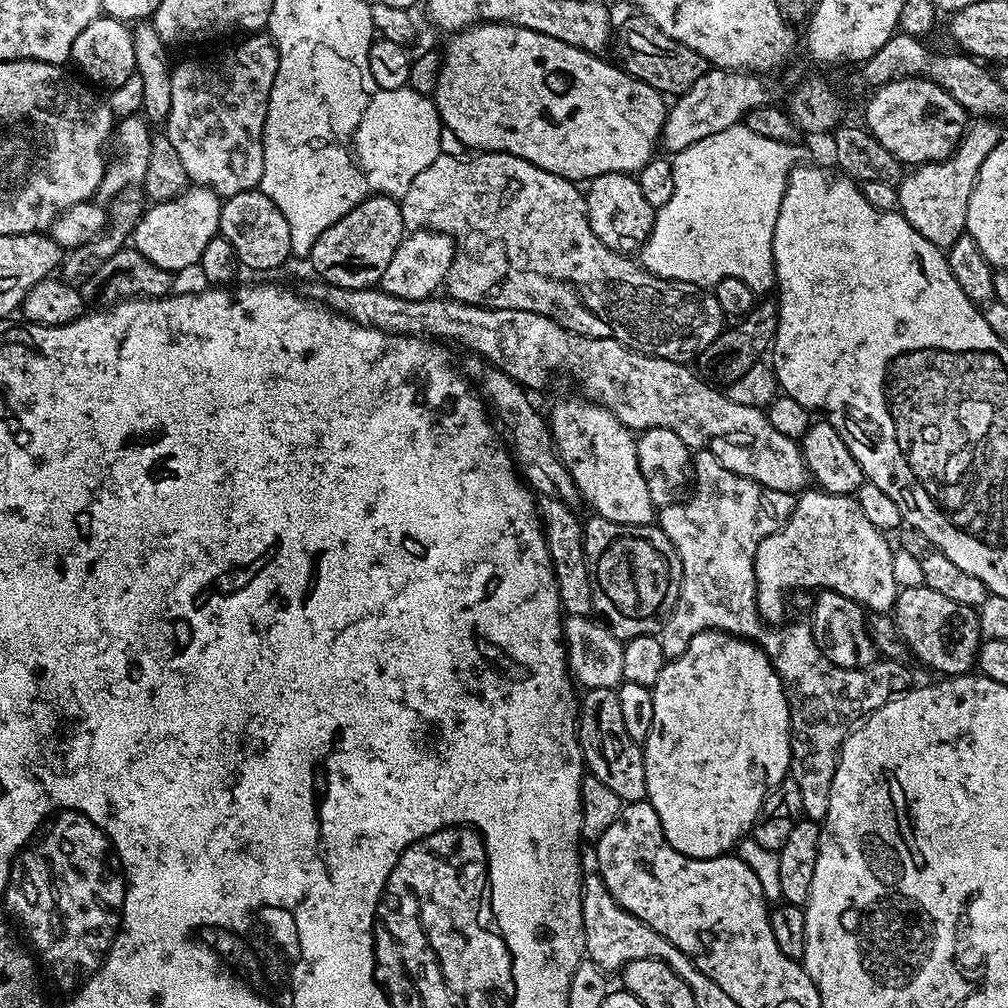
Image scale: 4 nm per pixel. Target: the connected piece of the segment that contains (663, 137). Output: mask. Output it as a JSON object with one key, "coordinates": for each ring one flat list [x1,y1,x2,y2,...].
{"coordinates":[[715,66,709,67,708,72,706,74,702,74,702,78,698,78,698,82,694,82,694,86,690,86,690,90,688,92,683,92,680,96,675,97,671,101,670,107,668,109,667,114,664,116,664,125,662,126,662,130,660,131,660,144,662,145,663,151,664,148,665,153,675,154,681,152,682,150,686,150,686,146,694,146,694,142,702,142,702,138,710,138,710,134,718,134,721,130,726,130,730,126,734,126,735,124,741,123,744,117,748,116,750,110,754,110,755,108,761,108,762,106,766,106,767,104,772,104,775,101,776,96,776,84,764,74,753,74,751,72,745,72,743,70,733,70,730,68,717,68]]}

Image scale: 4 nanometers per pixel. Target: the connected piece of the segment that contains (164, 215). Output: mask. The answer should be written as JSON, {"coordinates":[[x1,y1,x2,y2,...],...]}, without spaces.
{"coordinates":[[189,186,181,196,145,207,132,231,131,243,139,252,146,254,154,266,162,266,162,270,179,274,187,268,195,269,200,263,202,252,219,233,221,203,221,197,210,189]]}

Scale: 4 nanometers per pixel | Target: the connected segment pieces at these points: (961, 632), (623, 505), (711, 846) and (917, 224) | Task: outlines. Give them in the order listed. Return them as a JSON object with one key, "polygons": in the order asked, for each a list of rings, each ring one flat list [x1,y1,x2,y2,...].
{"polygons":[[[926,587,903,588,896,596,894,609,896,628,908,651,928,668,940,672,941,677,962,676,973,671,976,653,980,651,980,617,977,609,953,602,938,590]],[[580,394,575,395,568,396,553,406,550,427,552,441,556,443,556,455,566,466,566,470,572,481,575,482,581,497,592,503,591,511,595,515,606,518,610,522,618,522,619,524,653,523,654,492,650,487,650,481,645,478,638,466,637,437,634,435,633,429,625,426,609,408,597,404,595,399,585,398]],[[703,632,698,634,686,646,686,650,676,660,669,660,664,665,662,674,658,674,658,682,652,687,654,702,654,720,650,726,649,736,642,743,644,749,644,765,646,766,646,797,658,814,658,822,662,822,662,830,666,834,666,842,674,846,678,854,686,854,690,858,709,860,715,856,731,853,741,840,751,833,756,824,758,814,762,810,762,802,774,786,789,779,792,766,792,723,790,710,786,702,786,694,782,682,765,652,751,640,741,640,728,632]],[[988,118,973,119,951,156,913,167,898,185,900,215,935,248,946,250,954,246,960,236,965,235,966,210,970,206,970,194,974,190,978,170,982,170,986,154,990,154,990,150,994,150,1002,138,1002,132,992,124,995,123]]]}

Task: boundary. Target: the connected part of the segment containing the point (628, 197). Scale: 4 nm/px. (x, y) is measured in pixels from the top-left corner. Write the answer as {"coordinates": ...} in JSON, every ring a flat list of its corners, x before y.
{"coordinates":[[611,172,595,176,587,181,584,198,588,207,590,230,607,248,615,252,632,254,645,244,654,230,656,209,646,202,642,194,642,186,635,175,626,172]]}

